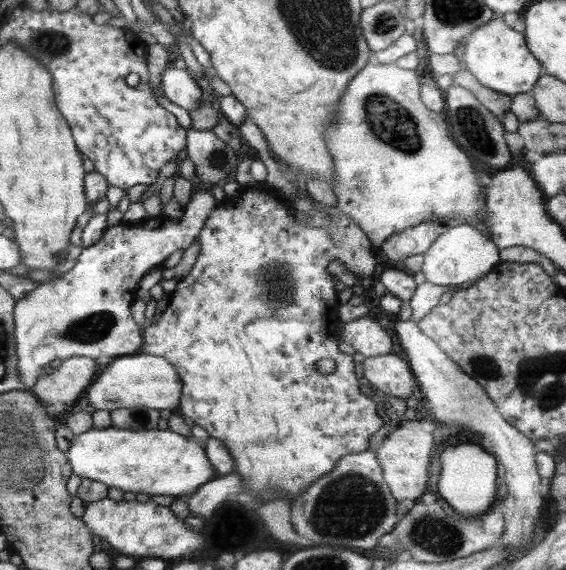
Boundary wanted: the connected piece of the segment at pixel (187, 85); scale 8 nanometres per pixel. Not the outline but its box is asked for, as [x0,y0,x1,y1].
[160,64,202,111]

